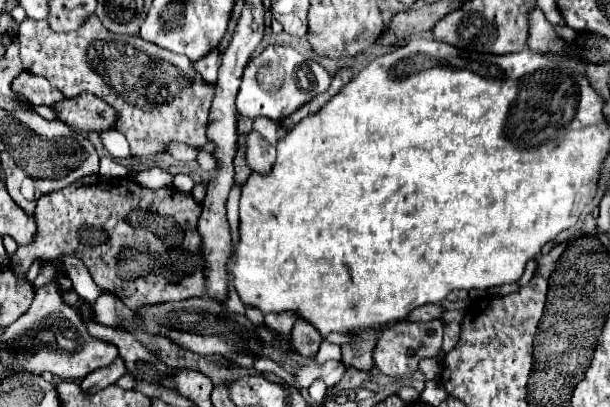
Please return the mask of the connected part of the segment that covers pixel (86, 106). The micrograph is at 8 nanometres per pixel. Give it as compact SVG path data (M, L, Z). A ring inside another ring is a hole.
M82 93L78 97L64 99L62 103L54 105L58 111L60 121L64 121L70 127L82 129L82 131L108 131L114 129L116 113L102 101L100 97L94 97L92 93Z

